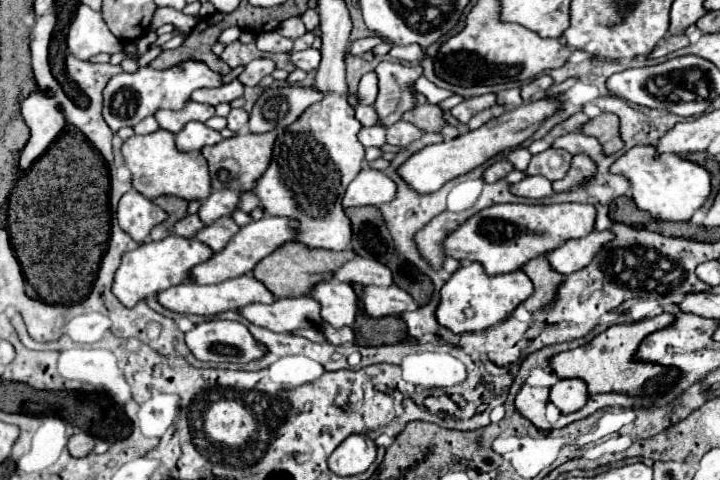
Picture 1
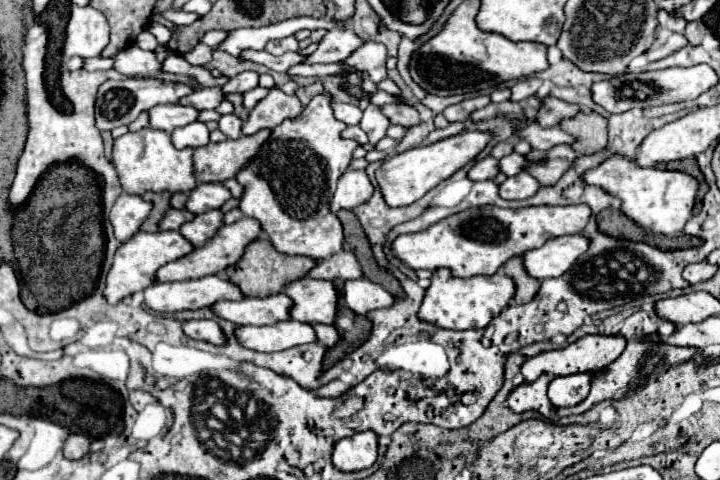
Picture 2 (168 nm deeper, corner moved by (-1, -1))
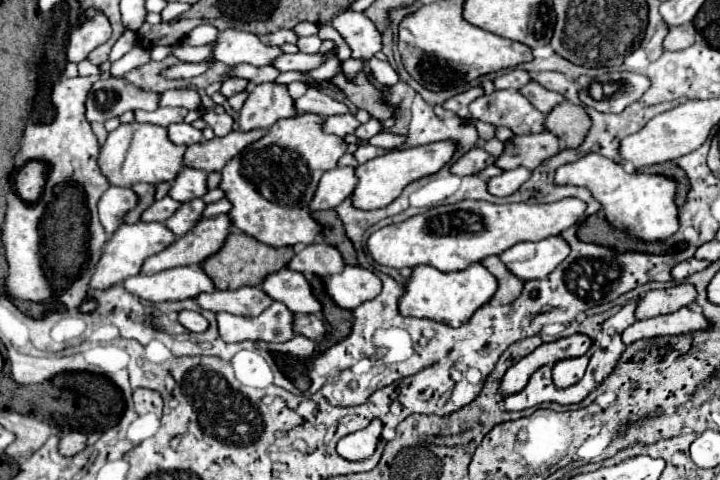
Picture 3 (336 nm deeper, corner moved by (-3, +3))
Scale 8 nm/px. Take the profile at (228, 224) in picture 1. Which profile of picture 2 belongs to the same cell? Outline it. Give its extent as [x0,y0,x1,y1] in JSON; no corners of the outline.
[178,210,222,246]

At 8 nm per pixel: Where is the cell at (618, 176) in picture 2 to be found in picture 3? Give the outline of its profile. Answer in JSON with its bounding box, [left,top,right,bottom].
[554,154,678,242]

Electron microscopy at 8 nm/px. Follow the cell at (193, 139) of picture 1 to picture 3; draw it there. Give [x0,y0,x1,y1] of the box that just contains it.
[168,122,202,144]

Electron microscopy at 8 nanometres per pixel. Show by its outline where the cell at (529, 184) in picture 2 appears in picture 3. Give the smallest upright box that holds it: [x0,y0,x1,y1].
[488,168,532,196]

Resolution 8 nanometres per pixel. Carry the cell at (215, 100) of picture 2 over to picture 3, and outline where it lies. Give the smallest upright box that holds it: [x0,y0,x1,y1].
[160,90,202,110]

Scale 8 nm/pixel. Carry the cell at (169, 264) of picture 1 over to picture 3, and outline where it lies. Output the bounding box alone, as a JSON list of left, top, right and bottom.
[90,222,176,290]

